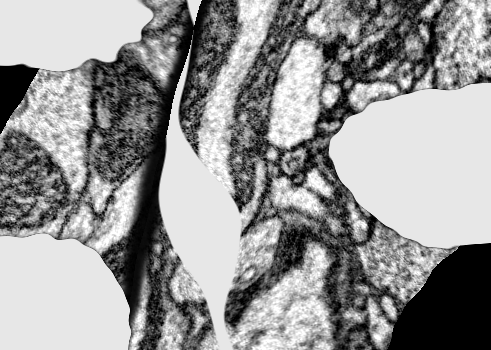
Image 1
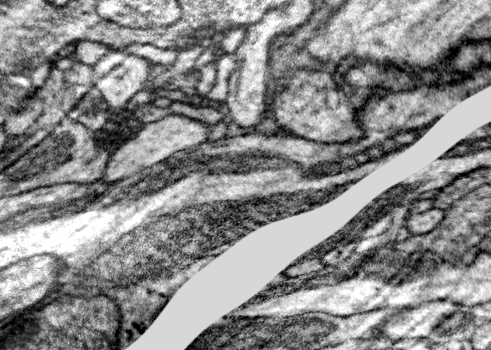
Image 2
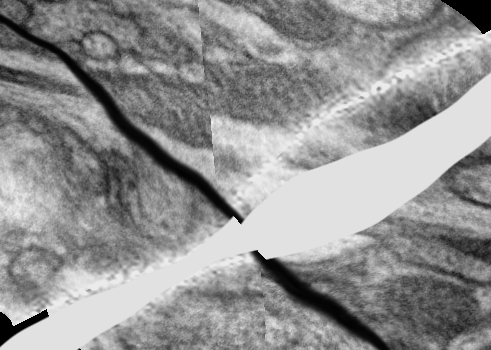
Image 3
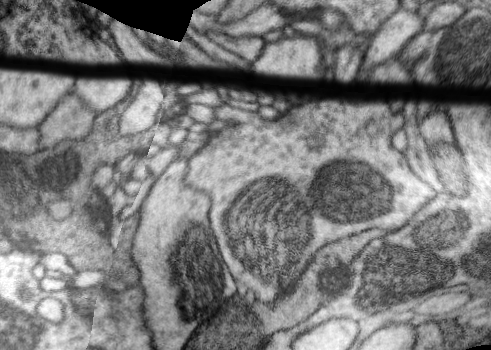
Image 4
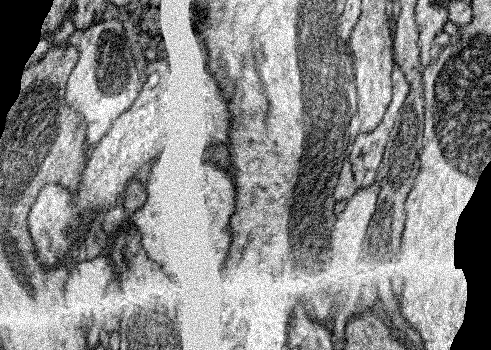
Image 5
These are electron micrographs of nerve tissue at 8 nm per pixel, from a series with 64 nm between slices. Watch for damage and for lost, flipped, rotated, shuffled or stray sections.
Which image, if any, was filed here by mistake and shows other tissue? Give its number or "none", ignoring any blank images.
4

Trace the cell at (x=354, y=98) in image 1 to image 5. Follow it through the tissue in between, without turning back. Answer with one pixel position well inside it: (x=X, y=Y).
(x=85, y=285)

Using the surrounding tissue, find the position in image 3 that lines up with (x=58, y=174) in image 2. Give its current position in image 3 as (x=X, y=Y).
(x=424, y=273)

